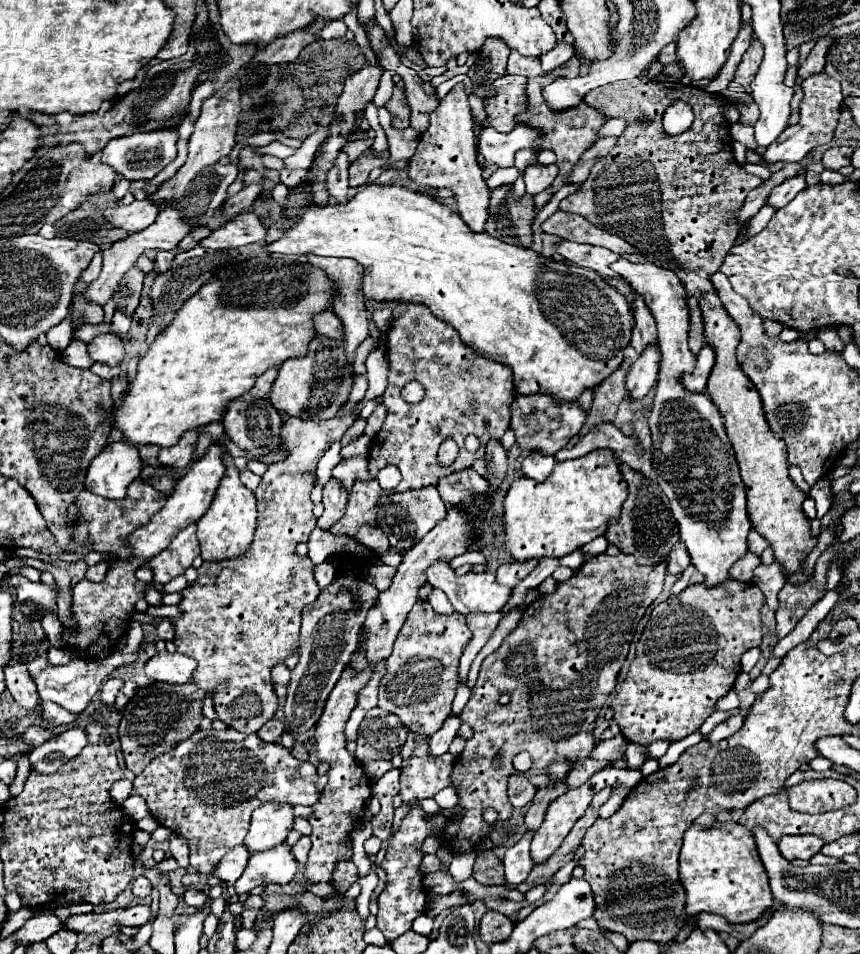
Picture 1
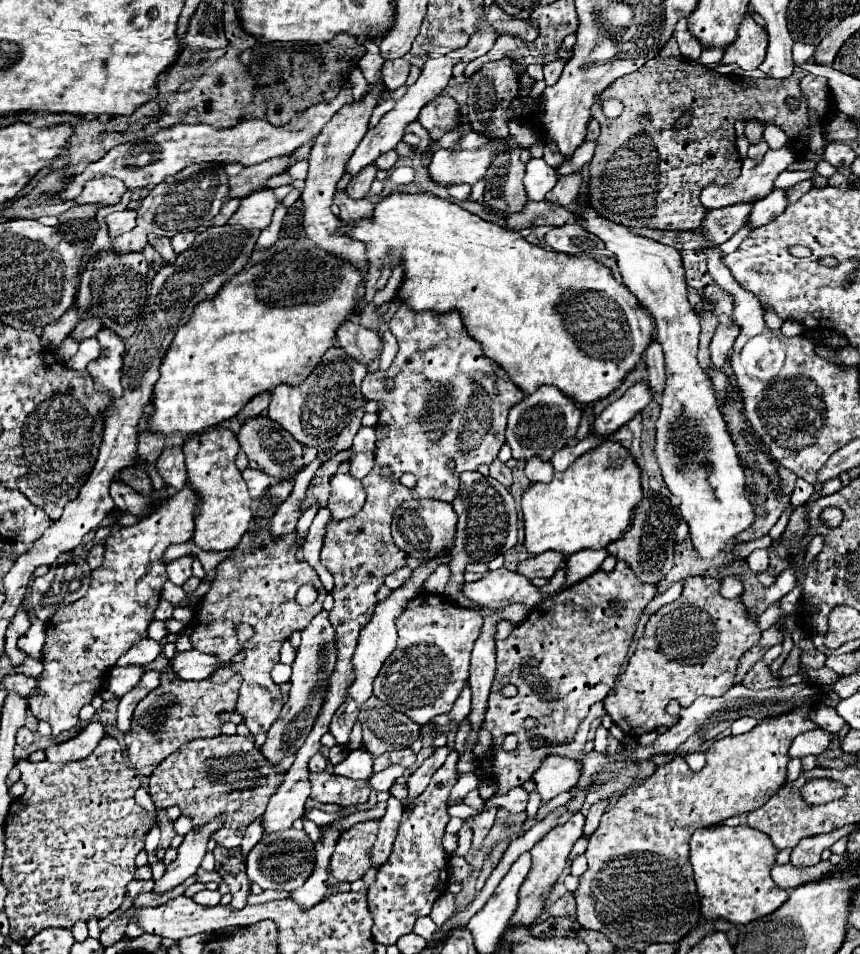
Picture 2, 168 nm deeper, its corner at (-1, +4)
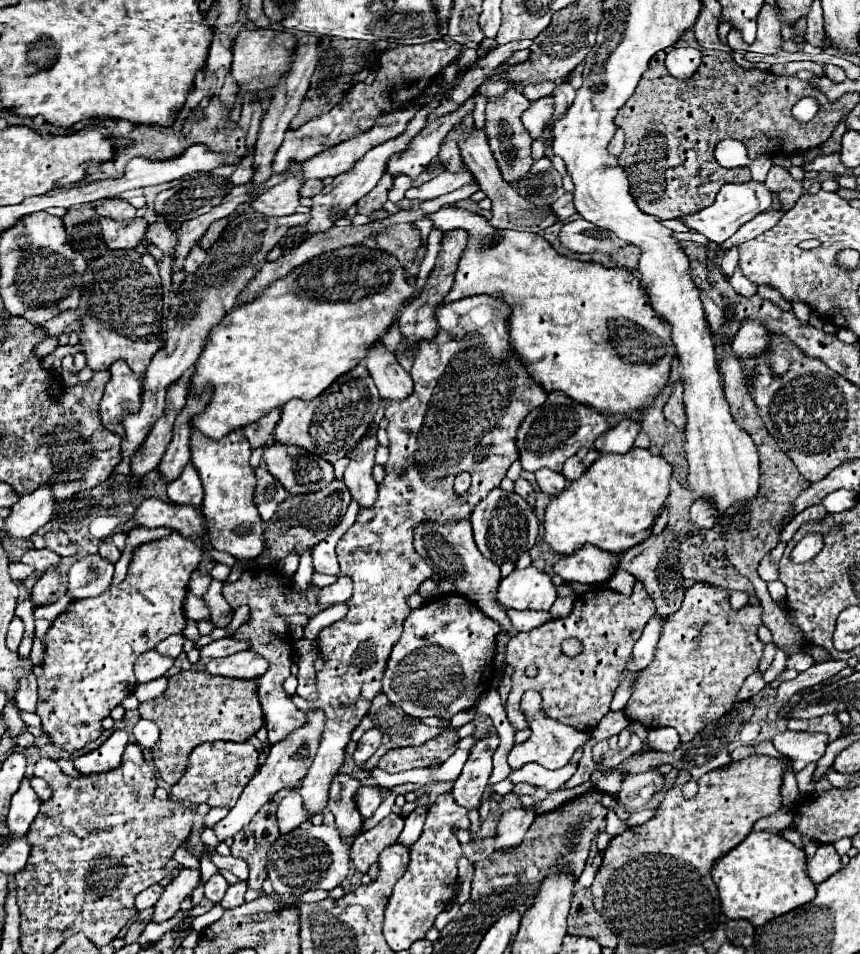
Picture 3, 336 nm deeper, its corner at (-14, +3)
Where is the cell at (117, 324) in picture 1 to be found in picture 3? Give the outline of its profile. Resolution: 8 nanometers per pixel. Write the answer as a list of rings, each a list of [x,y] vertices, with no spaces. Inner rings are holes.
[[[116,360],[110,366],[110,374],[112,378],[104,390],[100,414],[104,426],[122,436],[122,410],[138,410],[140,380],[124,360]]]

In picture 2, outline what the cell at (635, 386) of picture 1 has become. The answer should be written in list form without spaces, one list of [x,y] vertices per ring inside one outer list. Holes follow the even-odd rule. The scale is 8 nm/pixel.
[[[647,383],[633,385],[625,397],[611,403],[591,425],[593,435],[597,437],[611,437],[619,427],[627,425],[637,413],[641,413],[647,403],[653,399]]]

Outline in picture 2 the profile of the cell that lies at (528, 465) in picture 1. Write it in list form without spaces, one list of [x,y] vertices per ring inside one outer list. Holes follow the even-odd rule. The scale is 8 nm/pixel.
[[[533,457],[533,459],[529,459],[527,461],[527,465],[525,465],[525,475],[527,475],[527,479],[531,481],[531,483],[539,483],[539,481],[551,481],[553,479],[553,467],[551,467],[551,463],[549,461],[541,461],[541,459],[537,459],[537,457]]]

